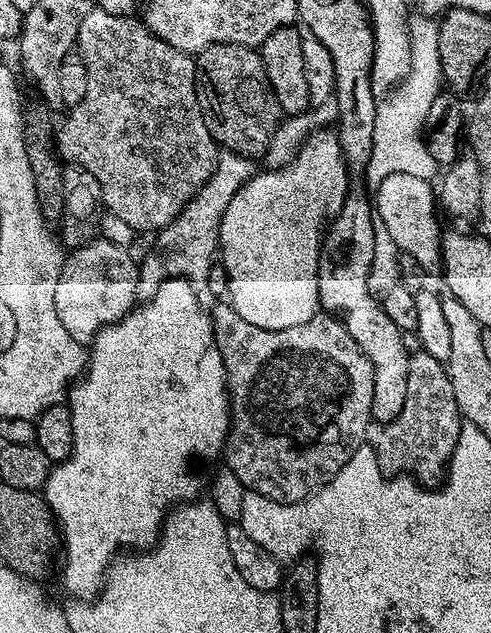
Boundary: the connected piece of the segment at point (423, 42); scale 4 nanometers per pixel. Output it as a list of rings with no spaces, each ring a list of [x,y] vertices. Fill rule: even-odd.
[[[417,16],[410,19],[412,44],[412,68],[406,78],[390,91],[378,103],[375,111],[375,127],[373,128],[373,152],[369,174],[375,180],[393,176],[397,172],[405,172],[409,176],[421,176],[428,180],[440,173],[441,167],[427,151],[425,127],[429,108],[433,100],[441,93],[444,85],[441,72],[441,60],[437,48],[439,24],[434,17]]]

